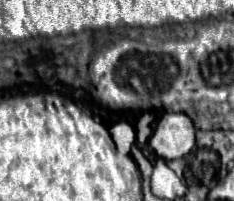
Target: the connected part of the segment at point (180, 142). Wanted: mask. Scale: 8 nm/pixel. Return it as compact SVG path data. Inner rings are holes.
M164 112L164 116L160 118L160 122L150 138L150 146L164 160L182 158L192 152L194 134L196 134L196 128L186 114Z

